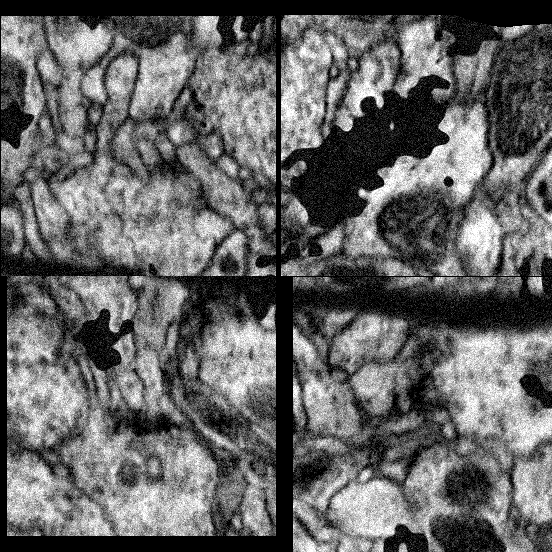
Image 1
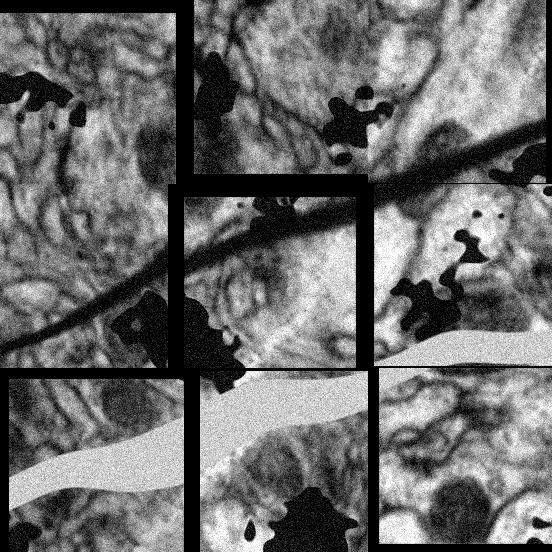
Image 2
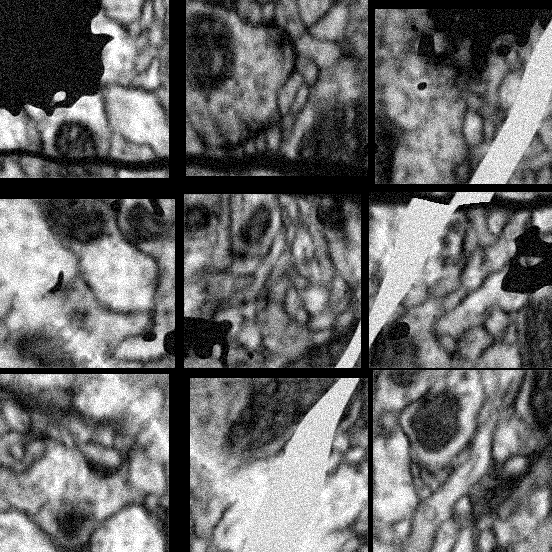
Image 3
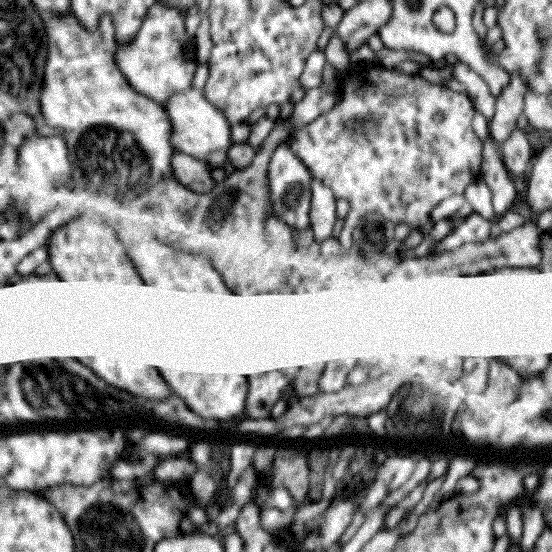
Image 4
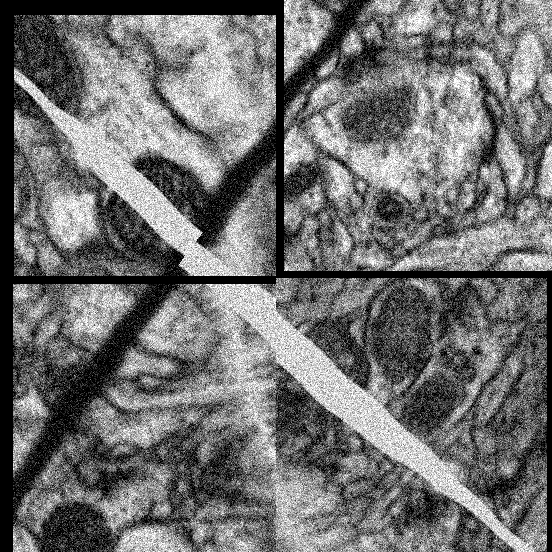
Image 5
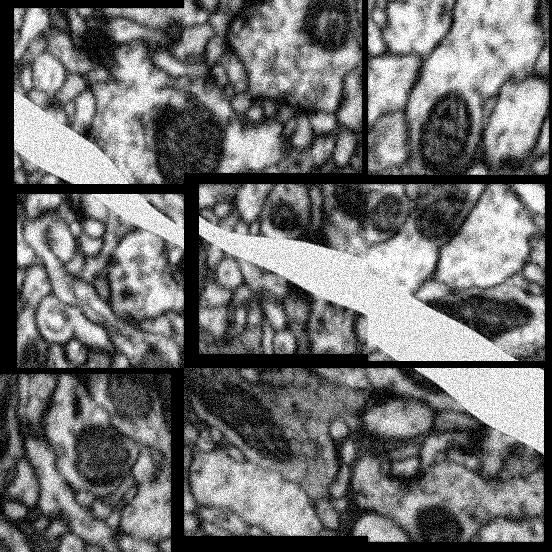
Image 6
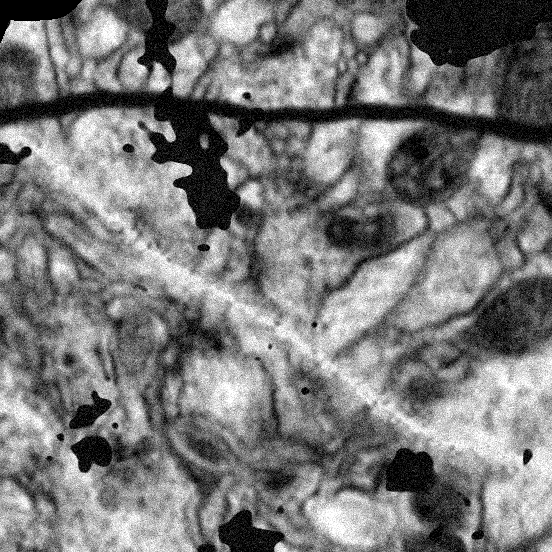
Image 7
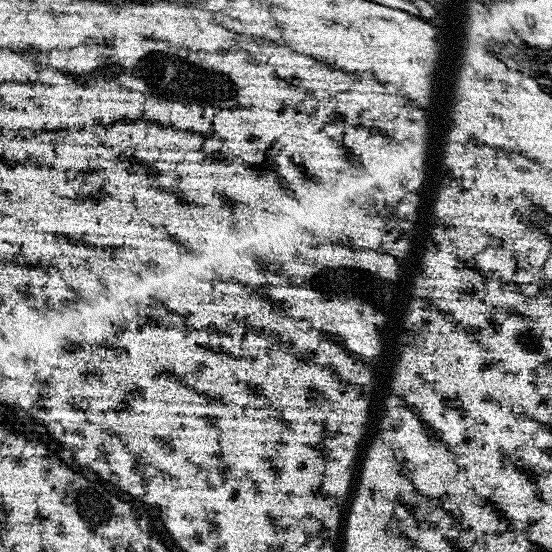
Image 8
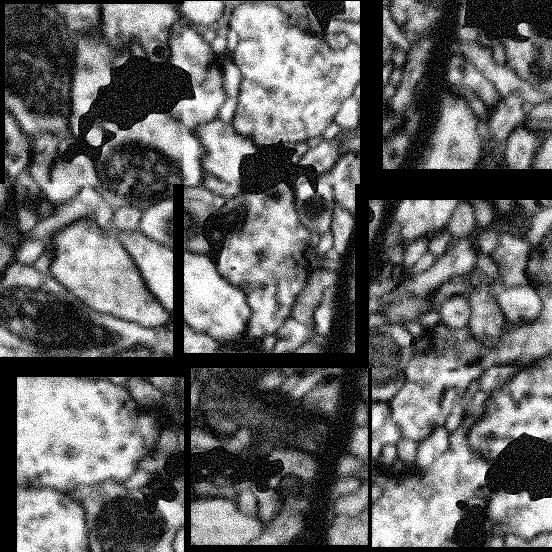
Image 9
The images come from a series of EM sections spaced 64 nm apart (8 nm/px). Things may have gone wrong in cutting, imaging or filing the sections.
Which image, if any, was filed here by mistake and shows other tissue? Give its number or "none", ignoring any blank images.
8

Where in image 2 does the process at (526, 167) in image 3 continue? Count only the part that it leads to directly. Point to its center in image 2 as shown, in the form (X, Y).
(3, 132)

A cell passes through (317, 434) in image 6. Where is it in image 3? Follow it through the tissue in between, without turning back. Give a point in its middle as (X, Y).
(245, 404)

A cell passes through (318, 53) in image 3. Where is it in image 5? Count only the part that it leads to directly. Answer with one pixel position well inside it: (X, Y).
(372, 34)

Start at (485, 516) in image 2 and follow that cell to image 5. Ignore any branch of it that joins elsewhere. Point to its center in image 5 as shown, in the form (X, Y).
(77, 526)

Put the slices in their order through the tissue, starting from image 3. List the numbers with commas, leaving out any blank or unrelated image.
3, 6, 2, 5, 4, 9, 7, 1

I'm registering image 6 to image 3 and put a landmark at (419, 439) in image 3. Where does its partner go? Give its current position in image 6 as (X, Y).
(120, 470)

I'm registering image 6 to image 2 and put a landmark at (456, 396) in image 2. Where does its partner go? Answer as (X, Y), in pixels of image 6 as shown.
(430, 413)

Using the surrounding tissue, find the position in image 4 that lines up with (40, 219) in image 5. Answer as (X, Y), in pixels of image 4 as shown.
(12, 161)

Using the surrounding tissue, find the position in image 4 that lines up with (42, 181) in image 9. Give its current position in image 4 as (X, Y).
(16, 168)

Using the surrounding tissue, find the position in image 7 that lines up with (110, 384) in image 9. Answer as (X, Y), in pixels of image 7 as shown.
(481, 369)

